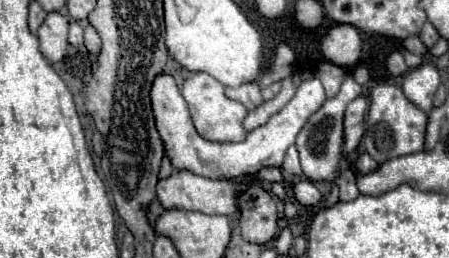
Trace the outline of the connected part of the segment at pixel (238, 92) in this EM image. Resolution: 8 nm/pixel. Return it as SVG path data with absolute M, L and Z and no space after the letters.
M249 83L249 85L241 85L241 87L227 87L225 93L229 95L229 99L237 99L241 101L249 111L257 109L261 103L263 103L263 97L261 97L261 89L257 83Z

